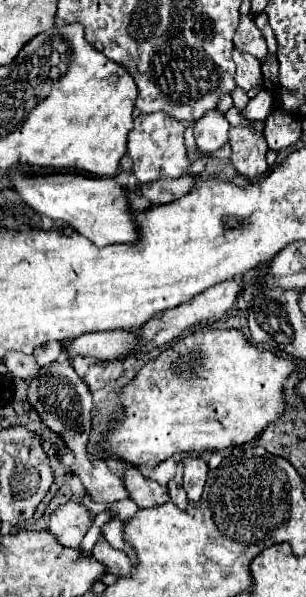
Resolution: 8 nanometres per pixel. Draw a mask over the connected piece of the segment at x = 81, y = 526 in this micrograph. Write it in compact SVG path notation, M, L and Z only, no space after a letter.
M72 497L68 503L60 505L56 513L50 517L48 531L58 537L58 541L66 547L80 547L84 535L92 527L96 515L90 513L78 497Z

